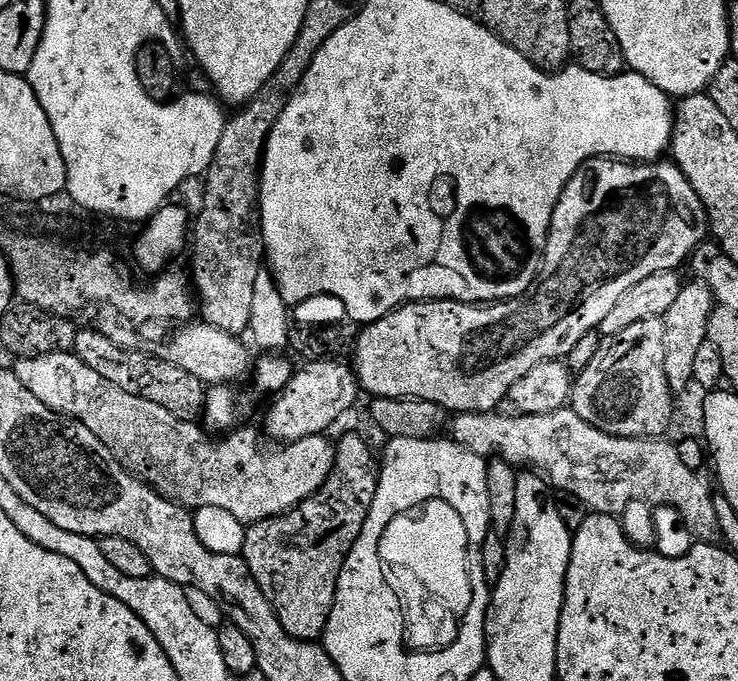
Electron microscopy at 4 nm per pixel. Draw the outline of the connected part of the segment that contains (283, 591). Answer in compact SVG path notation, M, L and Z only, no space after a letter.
M344 436L336 444L336 461L330 478L326 478L326 482L313 496L306 498L306 502L284 516L247 525L242 553L246 566L250 566L250 574L254 582L258 582L262 594L266 594L266 602L270 602L274 614L278 614L278 622L282 622L286 634L290 634L295 640L316 642L323 637L334 606L342 566L354 542L358 542L362 526L366 526L366 518L370 514L379 481L380 464L377 453L376 456L372 453L371 446L362 437Z

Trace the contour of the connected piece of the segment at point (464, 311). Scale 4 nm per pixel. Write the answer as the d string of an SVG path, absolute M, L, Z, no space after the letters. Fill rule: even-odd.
M597 158L588 160L583 164L580 169L570 178L570 182L562 190L560 200L556 204L556 209L552 215L552 225L548 231L548 240L544 243L544 259L540 261L540 271L536 273L536 283L532 284L523 296L516 296L513 300L498 300L494 304L463 304L457 300L418 300L401 304L400 307L395 308L393 312L388 312L380 320L376 320L372 324L367 325L361 331L359 338L356 340L356 350L354 353L354 371L356 374L356 382L360 385L365 393L369 392L369 397L375 398L381 396L382 398L390 398L391 400L425 400L426 402L434 402L438 406L442 406L449 413L459 414L462 412L494 412L501 406L500 403L509 399L514 382L518 382L522 378L526 378L526 374L530 374L530 370L534 370L534 366L538 366L547 360L563 361L569 354L570 350L574 350L574 346L578 346L578 341L581 338L586 338L586 334L597 331L599 329L602 318L606 318L606 314L610 314L610 310L614 310L614 306L618 302L618 298L622 298L622 294L626 294L626 290L630 290L630 286L634 286L634 282L642 282L642 278L650 278L650 274L658 274L659 272L674 272L681 266L680 263L687 261L695 250L697 244L705 243L706 237L710 232L710 225L708 223L708 211L704 208L704 203L696 196L694 186L690 186L690 182L686 178L686 174L682 174L682 170L674 162L629 162L619 158Z

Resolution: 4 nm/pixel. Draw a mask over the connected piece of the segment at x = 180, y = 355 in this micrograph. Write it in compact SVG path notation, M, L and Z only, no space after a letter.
M189 322L177 327L176 332L168 340L162 351L162 359L186 370L186 374L194 374L206 386L235 385L244 375L249 375L253 367L253 357L248 357L248 348L239 335L222 330L213 324Z

